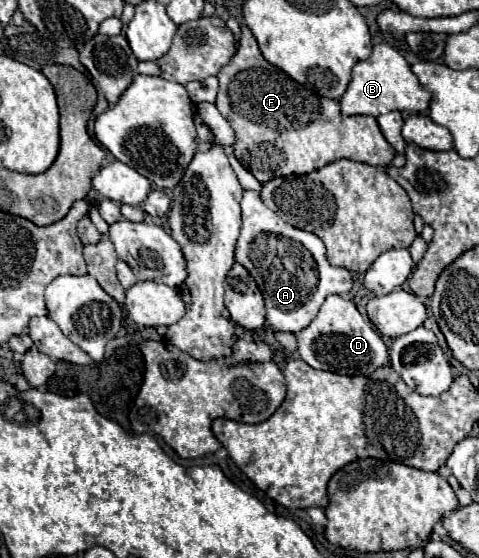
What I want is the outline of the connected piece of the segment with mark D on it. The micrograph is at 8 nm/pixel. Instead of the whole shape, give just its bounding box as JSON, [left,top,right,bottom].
[297,295,389,375]

